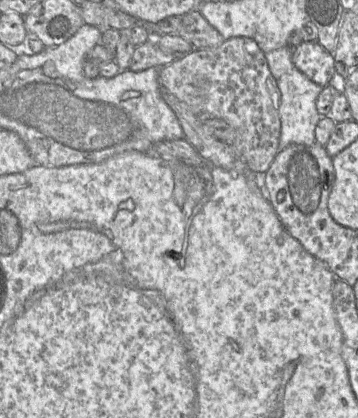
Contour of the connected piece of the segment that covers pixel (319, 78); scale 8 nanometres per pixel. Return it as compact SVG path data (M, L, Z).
M318 41L303 42L292 49L296 68L314 83L325 87L336 73L333 54Z

